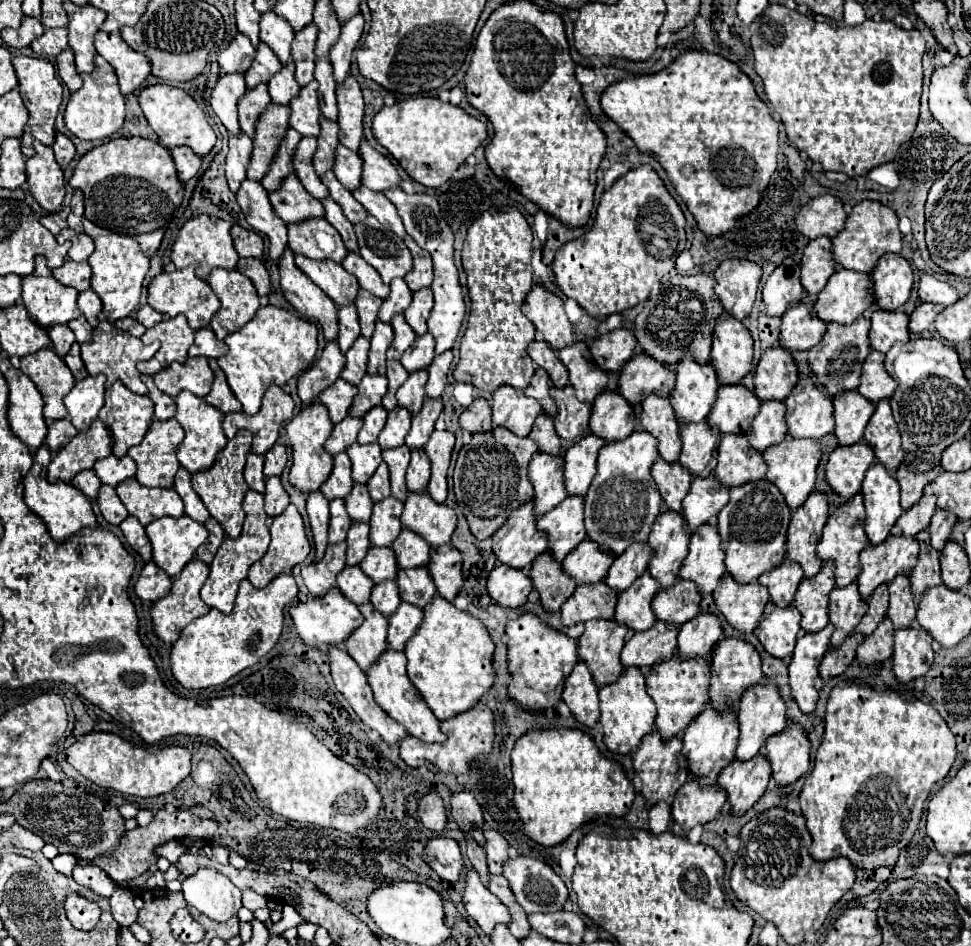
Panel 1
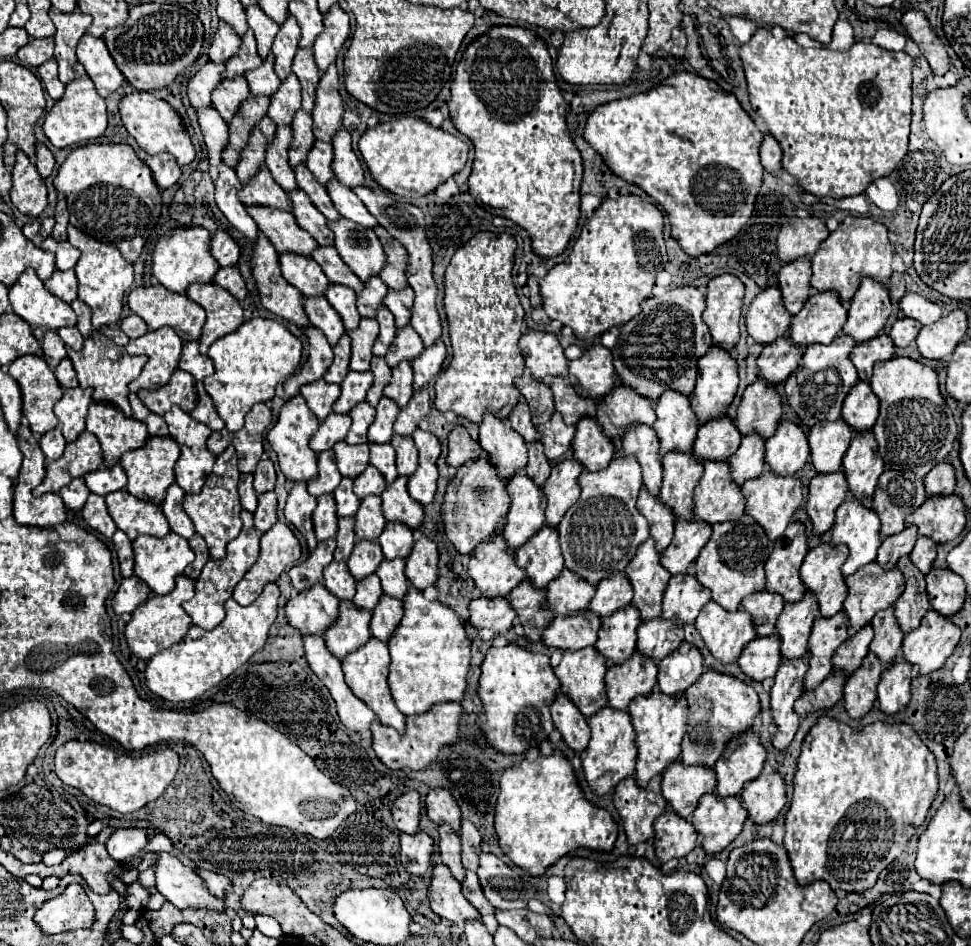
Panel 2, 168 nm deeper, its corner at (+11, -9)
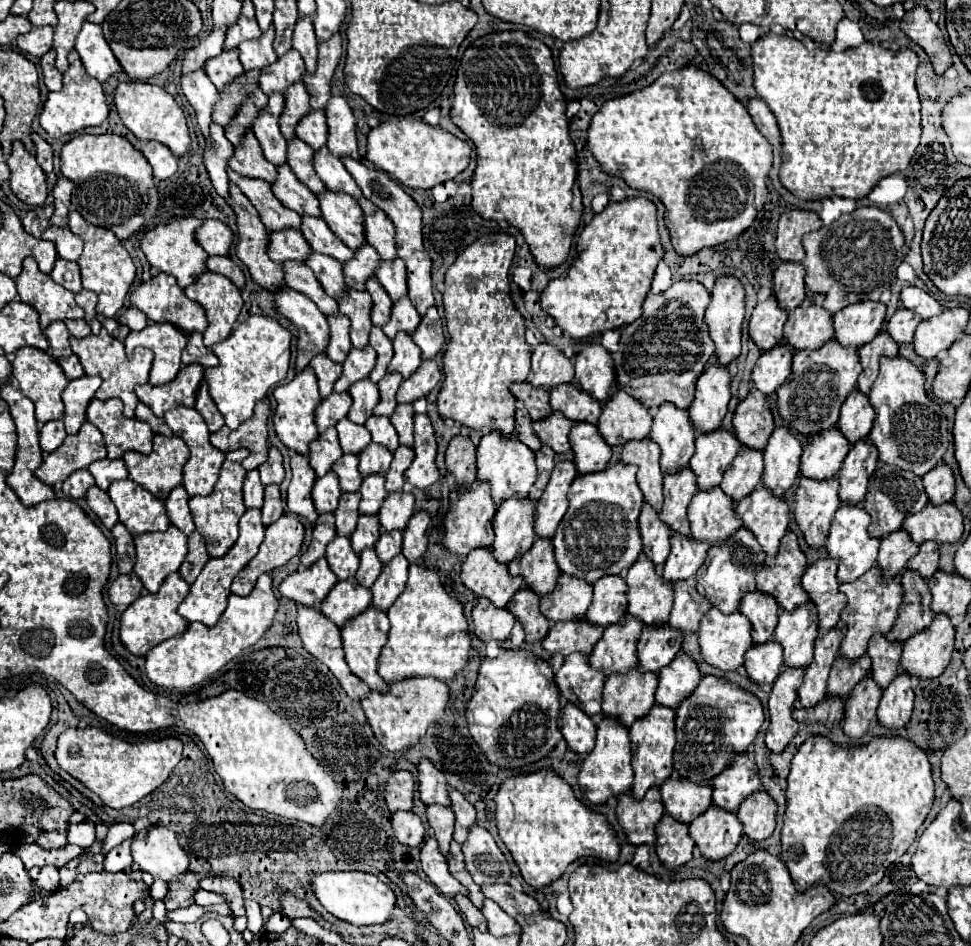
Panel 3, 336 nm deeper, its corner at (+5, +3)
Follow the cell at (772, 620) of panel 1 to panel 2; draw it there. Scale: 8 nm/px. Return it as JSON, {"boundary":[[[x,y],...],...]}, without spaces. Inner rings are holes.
{"boundary":[[[769,635],[751,639],[737,663],[747,677],[751,677],[753,681],[763,681],[765,677],[775,677],[781,659],[781,639],[777,635]]]}

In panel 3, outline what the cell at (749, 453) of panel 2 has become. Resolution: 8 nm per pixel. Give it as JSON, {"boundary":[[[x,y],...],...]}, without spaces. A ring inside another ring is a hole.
{"boundary":[[[741,449],[735,461],[729,465],[723,475],[721,489],[731,497],[733,505],[737,505],[743,497],[749,497],[759,485],[759,477],[763,473],[763,453],[753,449]]]}

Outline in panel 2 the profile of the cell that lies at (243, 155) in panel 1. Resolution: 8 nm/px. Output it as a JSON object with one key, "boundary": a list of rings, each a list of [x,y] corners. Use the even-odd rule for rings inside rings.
{"boundary":[[[199,109],[199,125],[205,137],[205,145],[209,151],[209,173],[211,179],[219,177],[219,165],[221,165],[221,153],[227,149],[229,145],[229,129],[225,125],[225,121],[221,121],[221,117],[217,117],[217,113],[213,113],[213,109]]]}

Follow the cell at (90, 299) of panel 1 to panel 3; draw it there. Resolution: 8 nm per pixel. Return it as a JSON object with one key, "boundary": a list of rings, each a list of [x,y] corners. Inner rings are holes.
{"boundary":[[[81,291],[81,293],[77,293],[75,295],[75,301],[77,301],[77,305],[85,311],[85,321],[89,323],[89,327],[91,327],[91,333],[93,335],[97,335],[99,331],[101,331],[101,323],[97,321],[97,313],[95,313],[95,305],[97,305],[97,295],[95,293],[91,293],[91,291]]]}

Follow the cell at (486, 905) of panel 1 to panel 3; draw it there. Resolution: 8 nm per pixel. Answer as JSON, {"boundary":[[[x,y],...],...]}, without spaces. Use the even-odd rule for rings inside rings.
{"boundary":[[[425,837],[419,851],[421,851],[421,869],[425,871],[429,881],[439,889],[439,893],[443,895],[467,893],[467,889],[463,889],[463,885],[459,885],[459,881],[455,881],[451,873],[447,873],[447,861],[439,853],[435,837]]]}

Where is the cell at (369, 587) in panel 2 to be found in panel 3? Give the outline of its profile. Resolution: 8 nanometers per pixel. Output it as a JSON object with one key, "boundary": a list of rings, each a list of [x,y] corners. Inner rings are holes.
{"boundary":[[[369,547],[369,549],[363,549],[363,553],[359,555],[359,569],[357,569],[357,581],[359,581],[359,585],[363,585],[363,587],[371,587],[373,585],[373,581],[379,577],[379,573],[381,573],[381,567],[383,567],[383,563],[379,561],[379,557],[375,555],[375,549],[373,547]]]}

